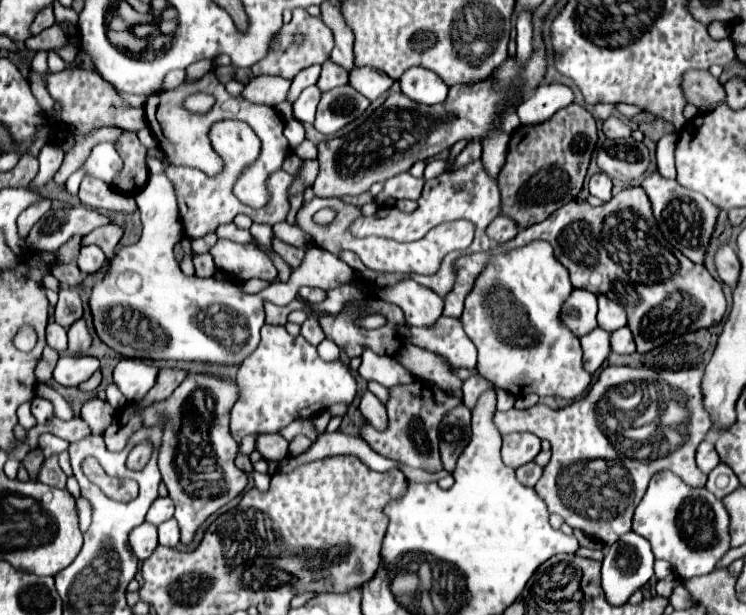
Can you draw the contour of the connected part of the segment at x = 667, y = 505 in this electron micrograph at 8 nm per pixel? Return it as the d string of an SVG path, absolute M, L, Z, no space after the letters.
M656 472L634 512L634 532L644 536L658 560L672 564L674 572L686 580L714 570L716 562L730 550L728 512L706 488L690 488L674 472Z

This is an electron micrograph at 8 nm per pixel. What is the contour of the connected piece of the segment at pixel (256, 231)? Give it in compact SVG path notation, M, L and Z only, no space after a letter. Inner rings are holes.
M252 224L250 226L250 232L252 232L252 236L260 242L260 244L264 244L264 246L272 246L270 244L270 240L272 240L272 236L274 236L274 232L272 232L272 226L268 226L268 224Z

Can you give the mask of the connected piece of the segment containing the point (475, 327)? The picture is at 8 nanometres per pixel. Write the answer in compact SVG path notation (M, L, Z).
M534 240L532 244L526 244L524 248L514 248L512 252L502 252L500 256L492 256L492 260L488 260L488 264L484 266L484 272L480 272L480 276L476 278L476 284L472 288L472 292L466 296L466 302L464 302L464 312L460 316L460 322L462 322L462 328L464 332L468 334L468 338L476 344L478 348L478 370L484 378L488 378L490 382L494 382L498 388L502 390L508 390L512 392L514 396L524 396L524 394L538 394L538 396L560 396L560 398L566 398L566 400L576 400L584 394L584 390L590 386L590 380L592 376L584 370L582 366L582 348L580 348L580 340L568 330L562 326L558 314L560 314L560 308L564 304L564 300L570 296L572 292L572 284L570 284L570 278L568 278L568 270L564 270L564 266L554 258L554 252L552 252L552 246L546 242L546 240Z

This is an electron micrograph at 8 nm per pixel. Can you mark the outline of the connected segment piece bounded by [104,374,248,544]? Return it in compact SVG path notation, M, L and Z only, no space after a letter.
M188 374L172 396L162 402L148 406L126 404L124 408L118 408L112 426L104 432L106 448L122 450L134 430L156 424L160 414L170 418L162 436L162 452L168 452L170 456L170 498L176 506L174 518L180 524L182 544L190 544L206 518L234 500L248 484L248 476L234 466L238 442L232 440L228 432L228 414L238 396L240 390L234 380L208 374Z

